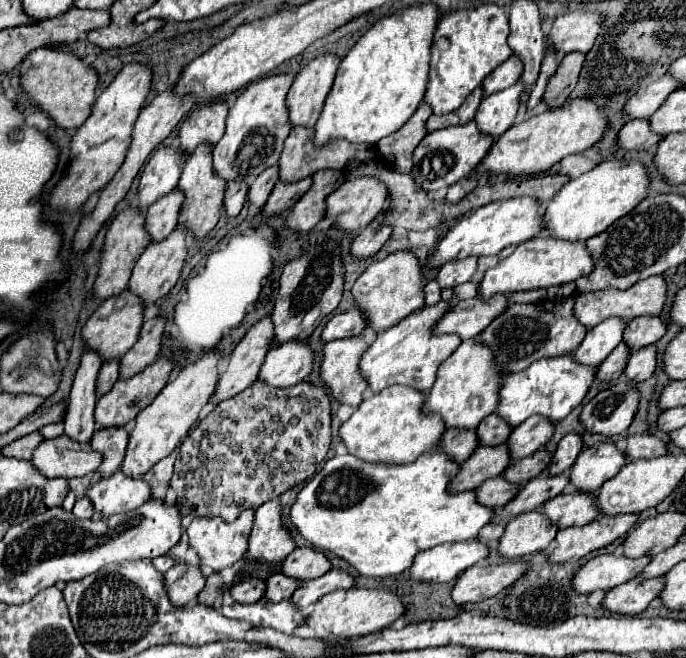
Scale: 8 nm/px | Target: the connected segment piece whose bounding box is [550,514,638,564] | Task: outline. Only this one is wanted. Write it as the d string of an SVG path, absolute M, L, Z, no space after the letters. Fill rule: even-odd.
M638 514L602 516L582 528L564 528L556 534L556 548L550 552L550 562L562 564L572 558L582 558L594 550L612 544L626 534L638 520Z

